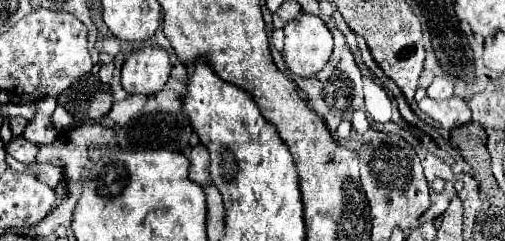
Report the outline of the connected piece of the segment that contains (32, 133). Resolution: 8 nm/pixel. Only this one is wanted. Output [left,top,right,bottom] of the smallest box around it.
[24,98,58,146]

